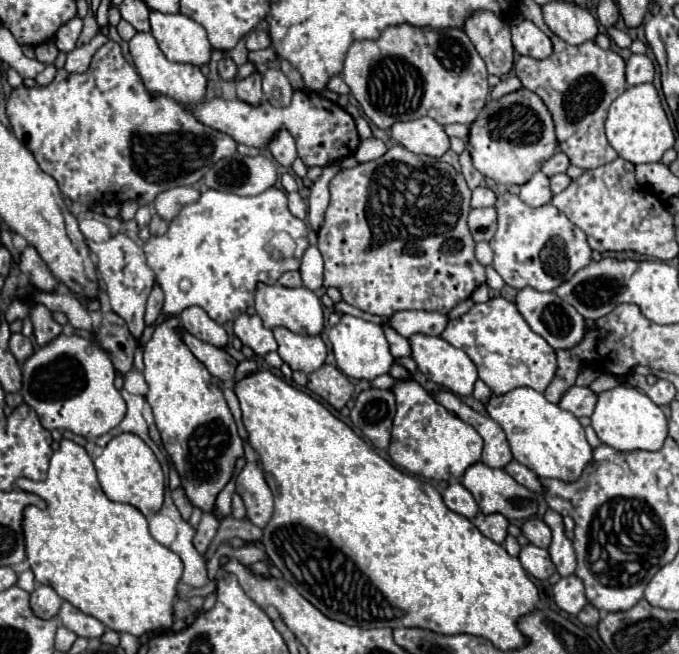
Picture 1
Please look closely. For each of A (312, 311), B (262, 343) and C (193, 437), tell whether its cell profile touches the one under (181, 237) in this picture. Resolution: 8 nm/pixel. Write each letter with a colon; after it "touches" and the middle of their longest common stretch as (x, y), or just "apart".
A: touches (257, 288)
B: touches (237, 317)
C: touches (151, 337)

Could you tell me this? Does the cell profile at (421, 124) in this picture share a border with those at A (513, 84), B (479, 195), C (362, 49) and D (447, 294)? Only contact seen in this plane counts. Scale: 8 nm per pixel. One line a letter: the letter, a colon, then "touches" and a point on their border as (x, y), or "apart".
A: apart
B: apart
C: touches (416, 119)
D: touches (419, 153)

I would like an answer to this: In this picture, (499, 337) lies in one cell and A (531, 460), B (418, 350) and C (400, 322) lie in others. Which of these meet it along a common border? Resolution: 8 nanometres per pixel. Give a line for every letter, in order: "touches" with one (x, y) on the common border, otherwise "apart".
A: touches (518, 387)
B: touches (463, 351)
C: touches (445, 328)

